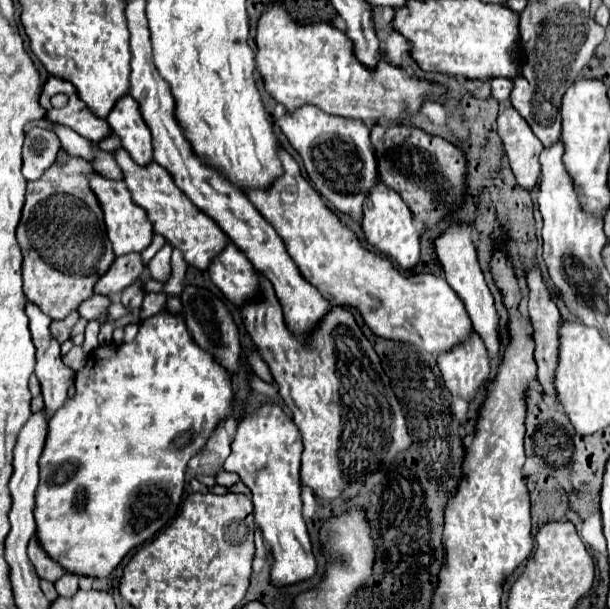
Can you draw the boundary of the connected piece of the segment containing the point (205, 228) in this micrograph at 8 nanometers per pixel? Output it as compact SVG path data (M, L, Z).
M119 147L113 153L113 157L123 171L123 181L131 191L135 205L147 211L147 217L153 223L153 231L163 235L171 243L171 247L179 249L189 265L197 269L207 269L217 251L221 251L223 245L227 243L227 237L217 227L217 223L207 213L201 213L201 209L197 209L189 201L189 197L175 185L171 173L167 173L155 161L151 161L149 165L137 165L123 147Z

